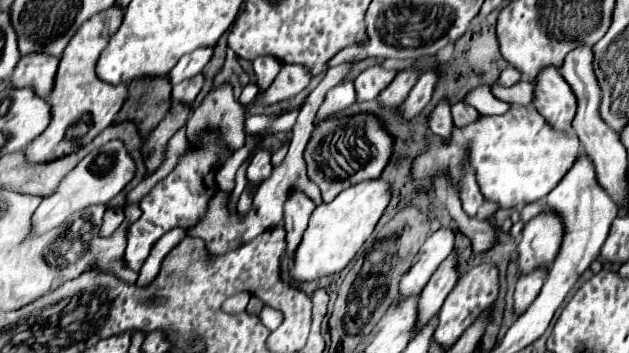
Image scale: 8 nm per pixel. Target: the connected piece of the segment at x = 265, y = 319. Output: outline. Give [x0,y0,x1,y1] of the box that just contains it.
[260,307,282,331]

